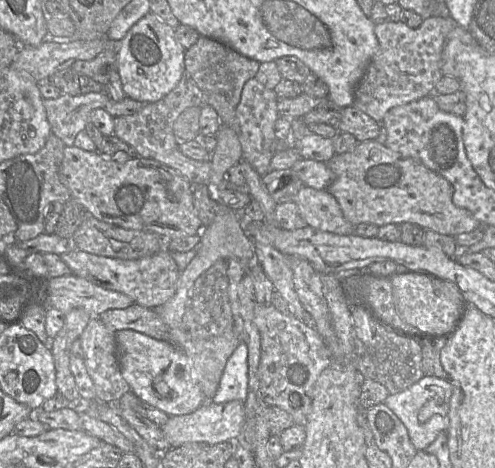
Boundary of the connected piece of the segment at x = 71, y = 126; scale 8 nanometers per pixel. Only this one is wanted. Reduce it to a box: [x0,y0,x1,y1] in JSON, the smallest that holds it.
[43,92,109,147]

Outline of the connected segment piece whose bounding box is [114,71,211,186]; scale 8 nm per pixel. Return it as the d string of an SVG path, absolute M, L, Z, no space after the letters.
M186 73L178 85L165 97L147 103L140 111L127 116L114 117L114 135L126 142L141 158L154 159L171 167L183 175L193 186L210 185L210 161L196 161L186 157L180 150L173 132L173 125L179 115L191 107L202 107L205 104L205 94Z

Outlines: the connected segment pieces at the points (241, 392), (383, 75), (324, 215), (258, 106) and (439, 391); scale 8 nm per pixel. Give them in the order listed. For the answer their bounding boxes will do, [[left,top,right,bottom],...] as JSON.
[[213,341,248,404],[353,17,459,123],[293,186,355,235],[236,77,280,177],[384,375,453,451]]

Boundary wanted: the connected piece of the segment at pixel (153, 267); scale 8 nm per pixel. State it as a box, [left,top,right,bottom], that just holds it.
[60,249,181,308]

